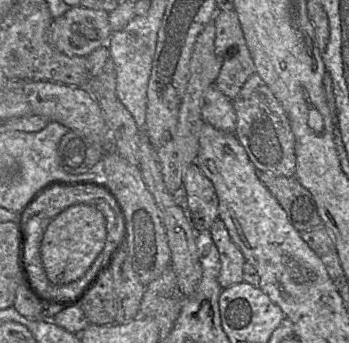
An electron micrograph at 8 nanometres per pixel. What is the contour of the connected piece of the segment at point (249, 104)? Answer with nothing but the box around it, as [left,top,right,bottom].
[233,73,295,177]

